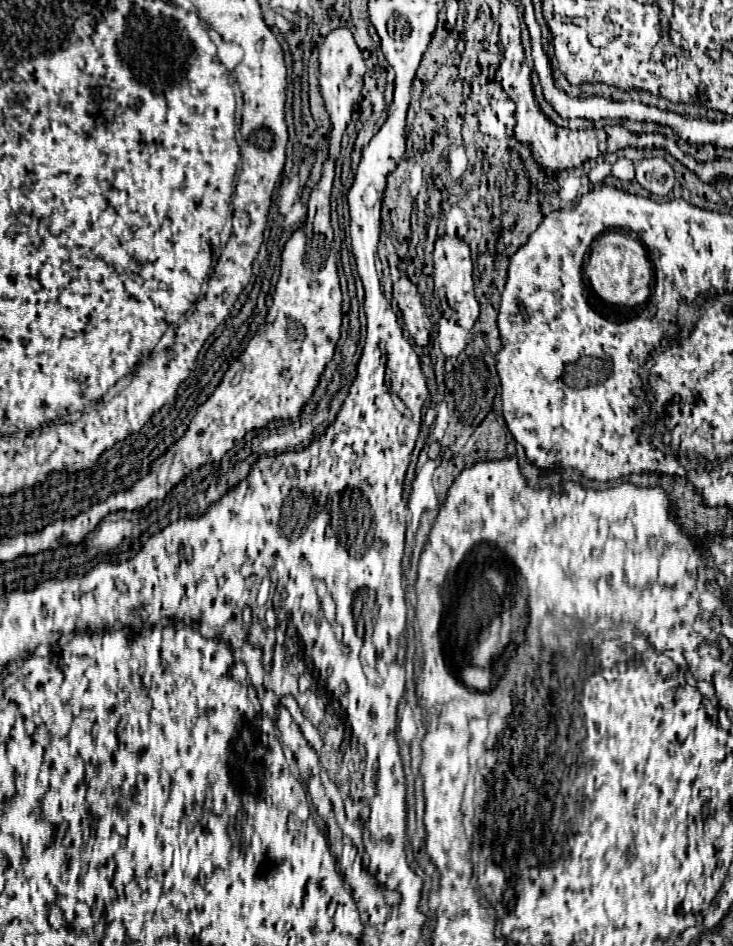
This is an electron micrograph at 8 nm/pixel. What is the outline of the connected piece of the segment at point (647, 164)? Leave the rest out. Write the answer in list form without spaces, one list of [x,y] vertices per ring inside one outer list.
[[[650,157],[642,159],[636,165],[636,181],[650,191],[652,195],[666,197],[672,191],[674,183],[674,169],[672,165],[662,157]]]

